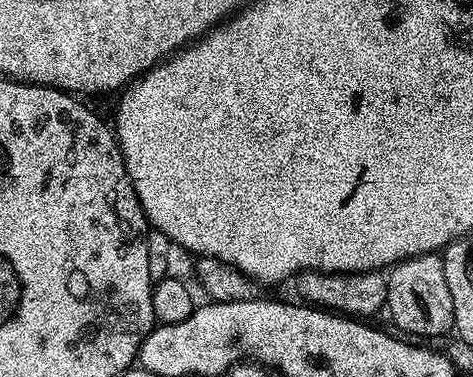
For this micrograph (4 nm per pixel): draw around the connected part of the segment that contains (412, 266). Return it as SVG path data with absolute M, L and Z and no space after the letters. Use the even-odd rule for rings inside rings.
M438 253L407 257L389 270L386 279L386 309L394 320L395 330L403 329L425 339L451 332L454 323L452 291L448 291L444 263Z

